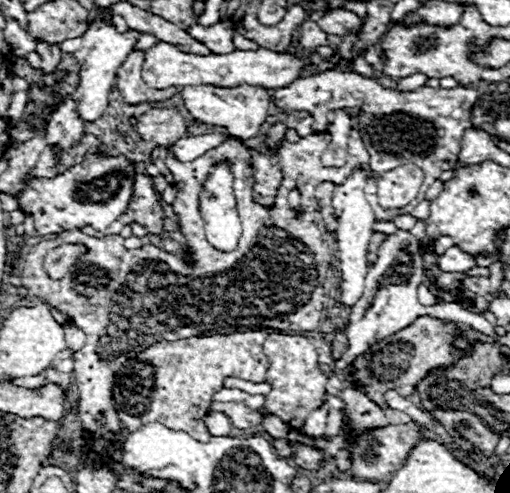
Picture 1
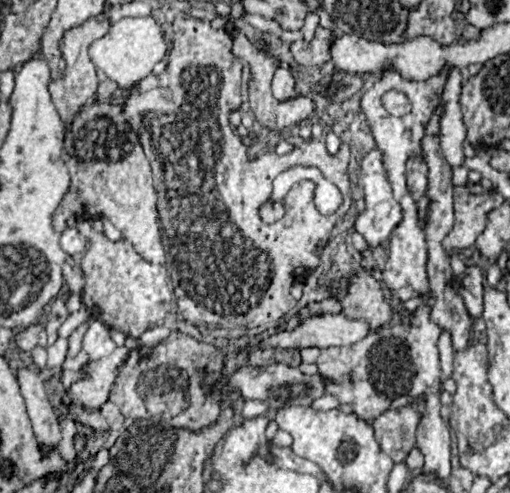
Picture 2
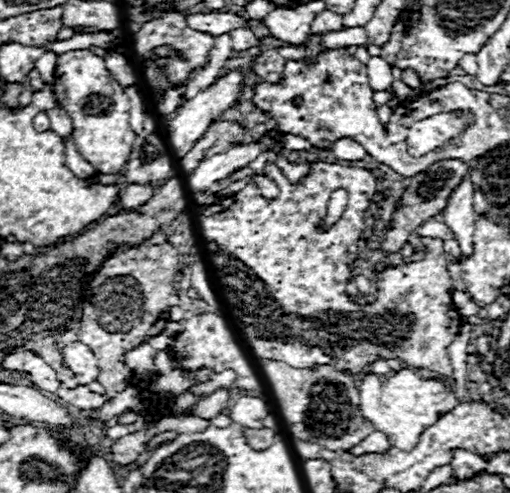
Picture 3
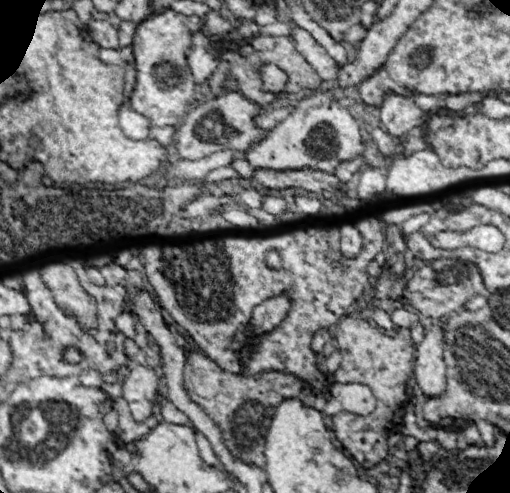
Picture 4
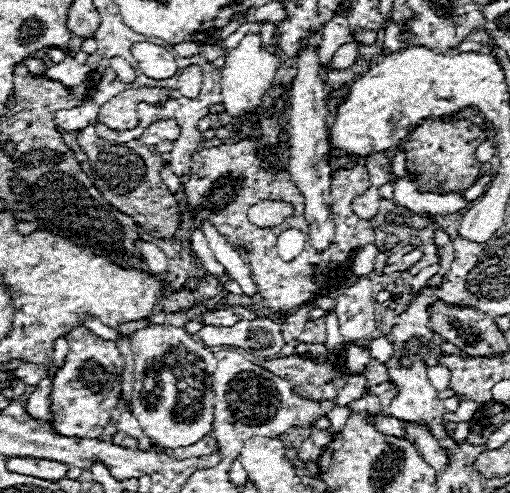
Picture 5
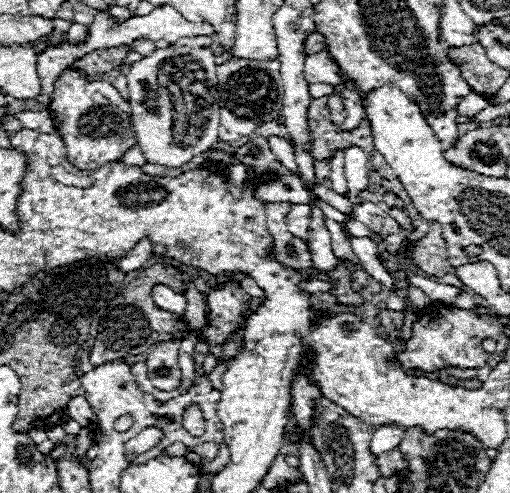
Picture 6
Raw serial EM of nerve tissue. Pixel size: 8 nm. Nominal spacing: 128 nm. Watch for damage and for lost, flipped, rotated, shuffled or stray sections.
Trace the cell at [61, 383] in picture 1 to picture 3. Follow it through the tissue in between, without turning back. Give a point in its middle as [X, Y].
[475, 426]

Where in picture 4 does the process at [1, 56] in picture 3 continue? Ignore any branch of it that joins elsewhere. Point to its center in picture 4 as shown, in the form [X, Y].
[104, 0]

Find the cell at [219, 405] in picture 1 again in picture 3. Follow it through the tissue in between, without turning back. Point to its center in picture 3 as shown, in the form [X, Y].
[209, 341]

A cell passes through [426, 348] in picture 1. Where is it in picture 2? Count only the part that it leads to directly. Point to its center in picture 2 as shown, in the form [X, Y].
[164, 386]

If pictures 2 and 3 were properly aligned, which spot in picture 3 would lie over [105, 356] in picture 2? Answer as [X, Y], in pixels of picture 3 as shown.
[133, 362]

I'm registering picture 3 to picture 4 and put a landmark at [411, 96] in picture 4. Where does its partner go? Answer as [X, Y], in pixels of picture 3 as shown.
[298, 10]

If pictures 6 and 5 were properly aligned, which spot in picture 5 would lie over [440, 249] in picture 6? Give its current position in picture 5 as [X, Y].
[441, 242]

